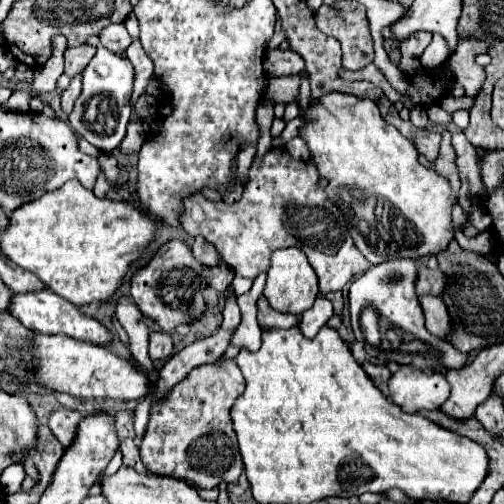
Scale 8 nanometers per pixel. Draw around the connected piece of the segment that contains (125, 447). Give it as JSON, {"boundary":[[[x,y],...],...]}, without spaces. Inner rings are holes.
{"boundary":[[[123,439],[119,451],[123,453],[123,465],[127,465],[127,467],[135,467],[135,469],[139,469],[141,473],[149,473],[149,471],[145,469],[145,465],[141,463],[139,447],[137,447],[135,441],[131,441],[131,439]]]}

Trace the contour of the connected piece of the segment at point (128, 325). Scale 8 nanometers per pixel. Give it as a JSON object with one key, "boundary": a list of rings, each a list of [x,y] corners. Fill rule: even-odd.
{"boundary":[[[121,299],[117,303],[117,311],[115,311],[117,321],[121,323],[121,327],[125,329],[127,337],[129,337],[129,351],[133,355],[133,359],[147,371],[153,373],[155,367],[149,359],[147,353],[147,341],[149,341],[149,329],[145,325],[145,319],[141,315],[141,311],[137,309],[135,303],[131,303],[129,299]]]}

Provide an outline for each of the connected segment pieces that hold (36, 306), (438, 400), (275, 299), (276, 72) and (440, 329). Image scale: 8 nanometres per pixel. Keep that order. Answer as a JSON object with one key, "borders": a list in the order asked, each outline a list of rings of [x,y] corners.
{"borders":[[[[51,291],[15,295],[13,303],[11,303],[11,313],[27,329],[37,331],[37,333],[45,333],[45,335],[57,335],[57,333],[61,333],[61,335],[67,335],[67,337],[73,337],[73,339],[79,339],[79,341],[89,341],[93,345],[107,345],[113,339],[111,331],[105,325],[101,325],[93,317],[87,317],[85,313],[79,311],[77,305],[69,303],[67,299],[61,299],[57,293],[51,293]]],[[[401,365],[389,379],[389,397],[405,413],[439,409],[449,397],[449,383],[441,371],[421,371]]],[[[293,247],[277,249],[271,255],[271,267],[267,271],[267,283],[263,289],[263,297],[269,301],[269,305],[281,313],[301,315],[303,311],[313,307],[313,301],[317,299],[317,295],[319,295],[317,275],[315,275],[313,267],[309,265],[305,253],[301,249],[293,249]]],[[[271,49],[265,53],[265,71],[269,77],[293,75],[293,73],[299,73],[303,69],[305,69],[305,63],[303,63],[301,55],[297,55],[291,49],[287,49],[287,51]]],[[[425,295],[425,297],[419,297],[419,303],[421,303],[423,315],[425,315],[427,329],[433,335],[445,337],[449,333],[449,313],[447,313],[443,299],[435,297],[435,295]]]]}

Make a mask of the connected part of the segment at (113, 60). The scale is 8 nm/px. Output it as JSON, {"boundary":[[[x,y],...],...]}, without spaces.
{"boundary":[[[97,36],[89,37],[86,44],[96,46],[97,53],[91,59],[89,67],[85,67],[83,71],[83,79],[81,79],[83,91],[75,101],[75,107],[67,117],[67,121],[79,137],[87,139],[101,151],[109,153],[115,147],[119,147],[121,139],[125,137],[127,123],[131,119],[131,93],[133,93],[135,69],[127,57],[105,49]]]}

